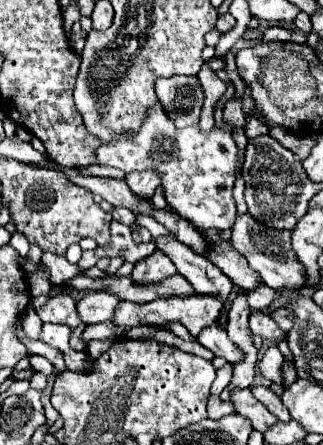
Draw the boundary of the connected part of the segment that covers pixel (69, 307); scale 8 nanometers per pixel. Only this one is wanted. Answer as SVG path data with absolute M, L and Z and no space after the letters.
M67 292L57 294L45 306L37 310L37 316L43 323L65 324L72 328L70 345L76 351L85 351L86 344L82 341L82 333L86 324L79 318L76 303Z

